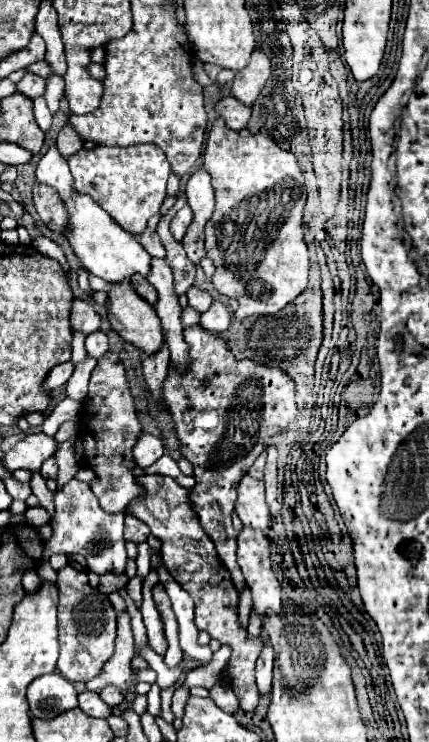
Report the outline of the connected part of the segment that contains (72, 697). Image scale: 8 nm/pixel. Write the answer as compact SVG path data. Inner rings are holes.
M50 673L34 679L28 687L30 713L36 719L48 721L68 709L78 707L76 687L60 673Z

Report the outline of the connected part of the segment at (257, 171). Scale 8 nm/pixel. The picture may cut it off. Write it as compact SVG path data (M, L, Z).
M218 117L214 121L210 133L208 133L206 151L204 151L204 167L212 175L212 187L214 187L214 193L216 193L216 209L214 209L212 219L206 225L206 253L216 265L216 273L212 277L212 283L214 283L218 293L222 293L226 297L232 297L232 299L238 299L240 307L236 311L236 319L246 319L250 315L274 315L280 309L284 309L288 303L292 303L308 285L310 257L308 257L308 247L304 243L304 233L302 233L302 213L304 213L304 205L306 205L306 185L304 185L304 175L302 175L302 169L298 165L298 159L290 151L280 149L270 137L266 137L262 133L258 133L258 135L248 133L246 135L246 133L232 131L232 129L226 127L224 119Z

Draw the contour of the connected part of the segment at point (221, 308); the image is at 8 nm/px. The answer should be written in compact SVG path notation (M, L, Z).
M214 301L212 307L210 307L206 313L202 313L200 325L202 325L206 331L222 333L222 331L226 331L228 325L230 325L230 311L226 309L224 303Z

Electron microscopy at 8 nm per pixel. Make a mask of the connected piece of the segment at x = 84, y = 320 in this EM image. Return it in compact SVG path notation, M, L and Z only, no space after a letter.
M76 297L72 303L70 323L74 329L82 331L84 335L90 335L90 333L100 329L100 315L94 311L94 307L88 301Z

